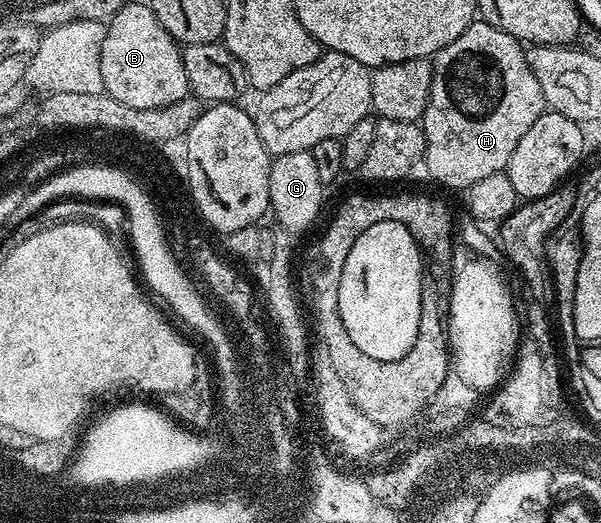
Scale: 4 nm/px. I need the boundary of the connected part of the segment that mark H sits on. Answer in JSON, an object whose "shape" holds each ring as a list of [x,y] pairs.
{"shape":[[[474,22],[467,26],[467,30],[463,30],[463,34],[459,34],[459,38],[455,38],[455,42],[443,46],[443,50],[439,50],[437,55],[432,57],[433,77],[431,78],[431,90],[427,98],[425,113],[423,113],[419,121],[419,127],[425,134],[423,168],[425,164],[430,178],[435,183],[442,184],[445,188],[461,188],[461,190],[467,190],[482,178],[487,178],[496,172],[505,171],[505,168],[509,164],[511,153],[515,151],[515,146],[519,146],[519,138],[523,138],[523,134],[527,134],[527,130],[531,130],[535,118],[539,118],[547,108],[545,99],[543,98],[543,90],[539,90],[539,82],[535,78],[535,74],[531,70],[525,54],[526,49],[523,47],[522,41],[516,40],[511,34],[507,34],[503,30],[499,30],[495,26],[484,22]]]}

